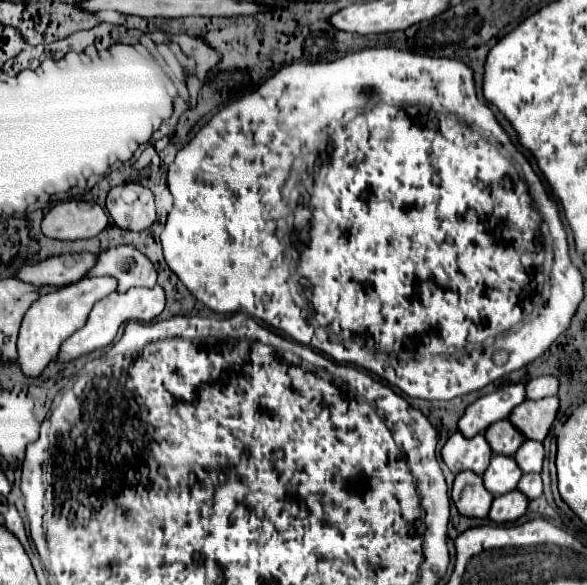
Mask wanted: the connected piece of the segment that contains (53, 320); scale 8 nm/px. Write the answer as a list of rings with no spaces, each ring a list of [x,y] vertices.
[[[101,276],[101,278],[83,278],[79,282],[73,284],[65,284],[61,288],[57,288],[55,292],[49,294],[41,294],[33,306],[25,312],[25,318],[21,322],[21,330],[19,330],[19,340],[17,340],[17,350],[19,350],[19,364],[23,374],[27,376],[39,376],[43,372],[43,368],[47,366],[47,362],[51,358],[57,356],[61,342],[65,338],[69,338],[71,334],[75,334],[81,326],[85,326],[87,316],[93,308],[93,304],[101,298],[105,298],[107,294],[111,294],[117,288],[117,280],[109,278],[109,276]]]

